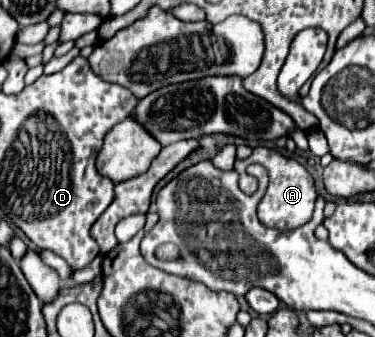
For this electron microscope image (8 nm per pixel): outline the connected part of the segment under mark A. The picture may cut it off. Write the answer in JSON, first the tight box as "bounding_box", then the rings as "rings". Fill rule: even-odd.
{"bounding_box":[236,147,316,231],"rings":[[[256,147],[248,159],[236,161],[236,163],[242,163],[244,167],[248,167],[250,163],[260,163],[266,167],[270,175],[268,189],[258,205],[258,219],[262,225],[278,229],[278,231],[290,231],[310,221],[312,211],[314,211],[314,201],[316,201],[316,189],[314,189],[314,179],[298,161],[286,159],[266,147]]]}

